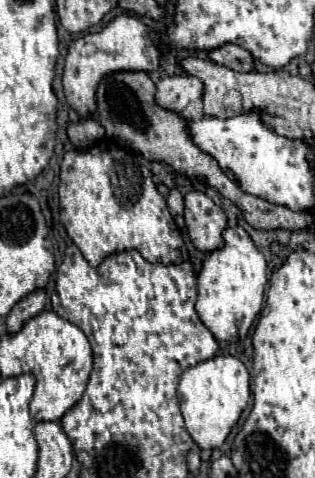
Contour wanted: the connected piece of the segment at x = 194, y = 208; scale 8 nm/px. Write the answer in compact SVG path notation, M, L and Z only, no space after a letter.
M193 190L185 196L185 224L197 250L213 252L223 246L227 216L207 194Z

